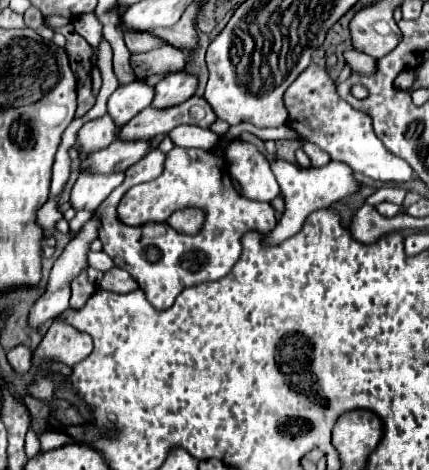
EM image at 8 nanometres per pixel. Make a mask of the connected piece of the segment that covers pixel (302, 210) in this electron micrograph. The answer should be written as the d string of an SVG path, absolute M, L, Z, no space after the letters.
M273 159L271 169L281 187L281 195L285 199L285 211L277 221L277 227L269 233L267 243L281 243L287 237L293 237L303 227L311 211L331 207L333 203L341 199L349 199L361 189L361 183L355 179L355 173L351 171L351 167L339 161L329 161L325 167L299 167L297 163L291 163L287 159Z

